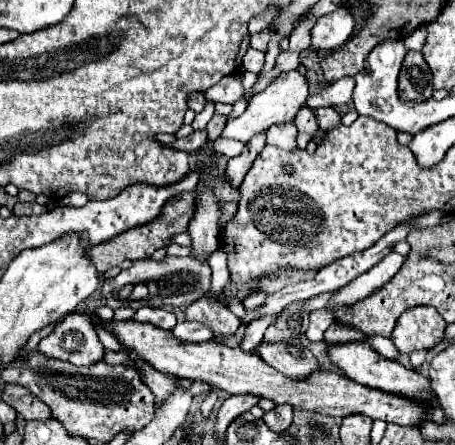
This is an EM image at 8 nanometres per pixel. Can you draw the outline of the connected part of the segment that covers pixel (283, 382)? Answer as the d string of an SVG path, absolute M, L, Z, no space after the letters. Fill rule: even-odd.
M135 320L111 322L103 328L115 332L121 344L127 344L127 348L139 352L139 356L143 356L143 360L147 360L159 372L189 380L205 380L207 384L221 388L229 394L251 394L257 398L269 398L275 404L291 404L311 412L339 418L349 414L365 414L401 426L419 426L423 420L427 420L423 404L417 404L415 400L407 400L403 396L391 396L387 392L367 388L333 372L321 372L319 376L311 376L311 380L287 380L287 376L275 372L275 368L271 368L267 362L255 356L255 352L229 348L215 340L201 344L185 344L175 340L167 330L159 330L151 324L139 324Z

